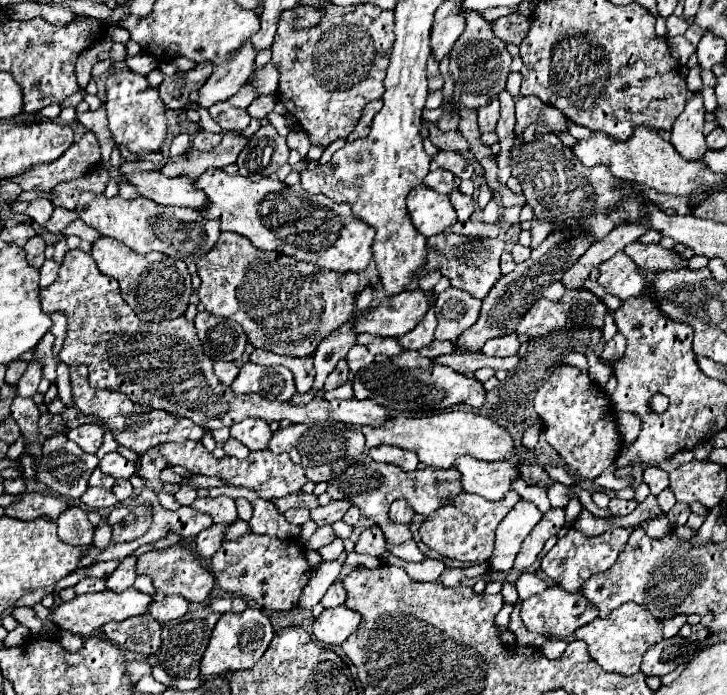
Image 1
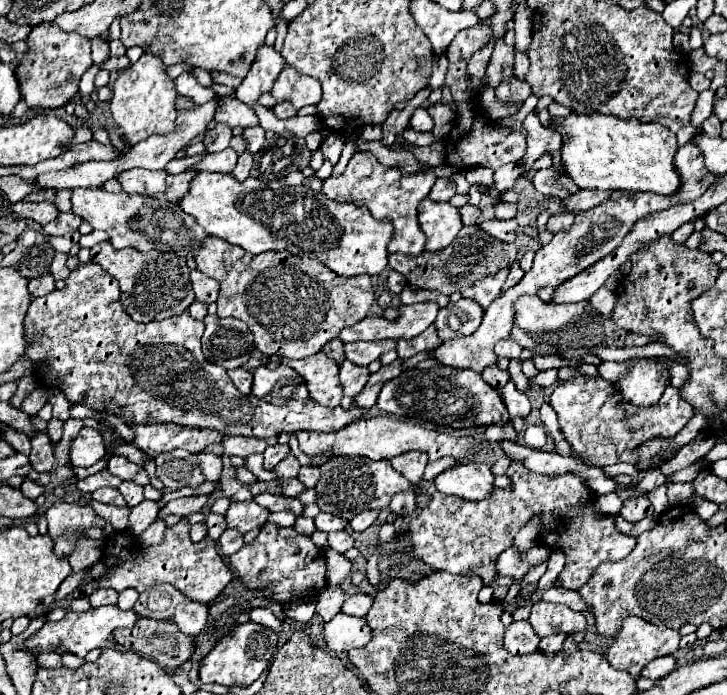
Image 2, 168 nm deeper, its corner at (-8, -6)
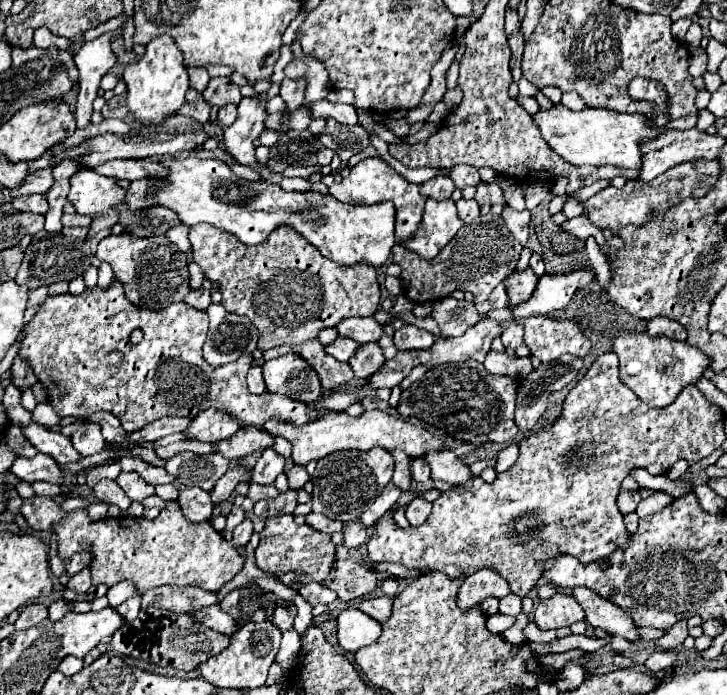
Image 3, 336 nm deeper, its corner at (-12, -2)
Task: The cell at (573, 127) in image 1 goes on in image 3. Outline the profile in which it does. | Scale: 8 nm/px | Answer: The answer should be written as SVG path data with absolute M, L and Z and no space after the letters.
M566 92L566 94L562 94L562 104L566 108L570 108L570 110L582 110L586 106L578 92Z

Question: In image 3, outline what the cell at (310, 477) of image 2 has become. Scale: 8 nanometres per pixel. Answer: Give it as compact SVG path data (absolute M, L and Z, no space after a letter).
M292 466L290 470L288 470L288 484L290 484L290 488L292 490L298 490L298 488L304 488L304 484L310 480L310 476L308 476L308 472L306 472L306 468L300 468L300 466Z

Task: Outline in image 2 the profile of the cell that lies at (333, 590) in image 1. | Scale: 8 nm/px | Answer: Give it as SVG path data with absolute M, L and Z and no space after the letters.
M354 592L346 598L346 602L342 604L342 612L350 614L350 616L358 616L364 618L368 608L372 606L372 596L364 594L364 592Z

